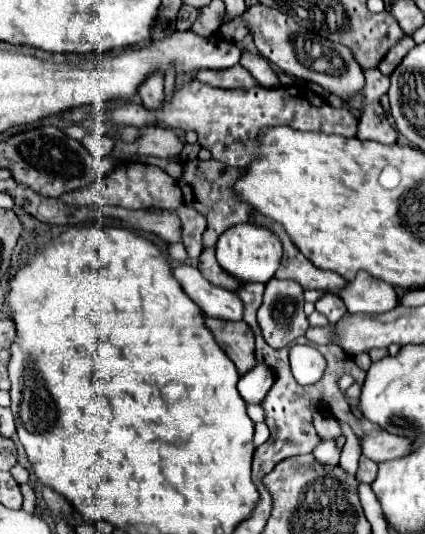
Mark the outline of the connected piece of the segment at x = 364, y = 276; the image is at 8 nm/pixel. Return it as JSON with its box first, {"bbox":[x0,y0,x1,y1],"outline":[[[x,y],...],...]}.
{"bbox":[340,272,398,314],"outline":[[[358,272],[340,298],[346,302],[350,314],[382,314],[398,306],[396,288],[384,280],[376,280],[368,272]]]}

